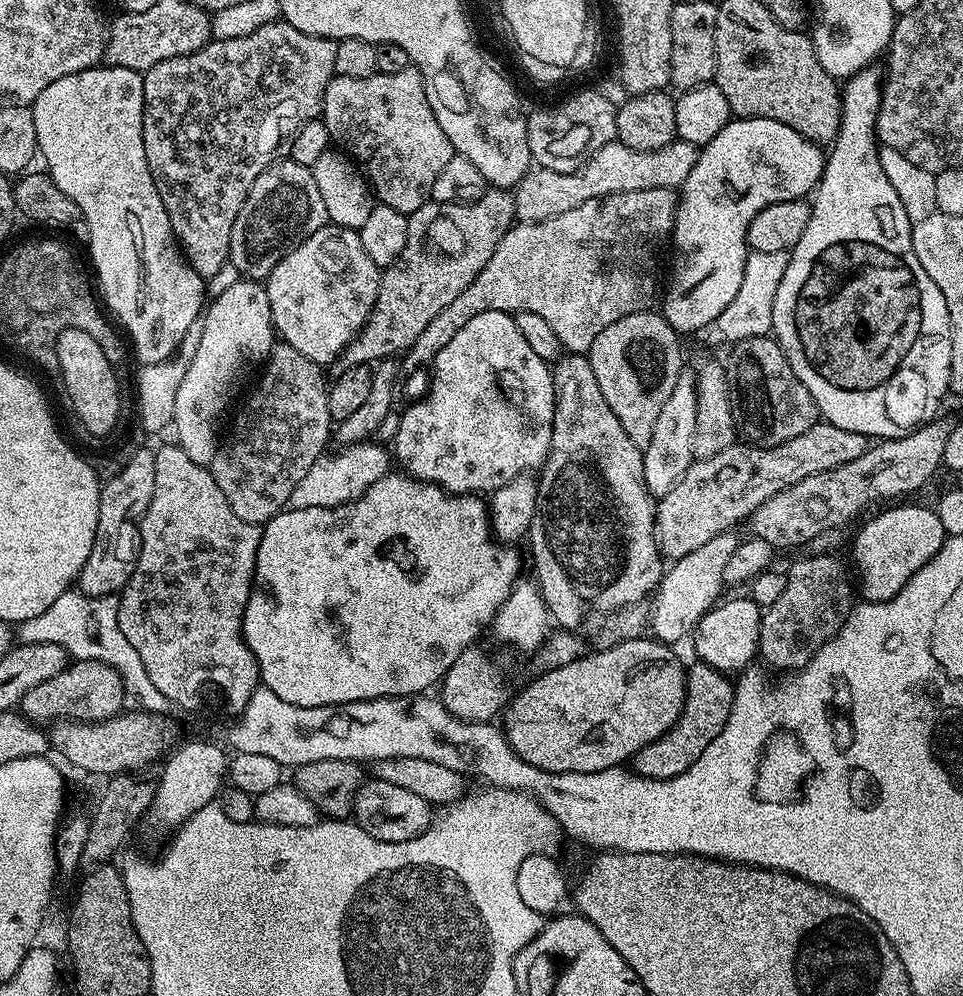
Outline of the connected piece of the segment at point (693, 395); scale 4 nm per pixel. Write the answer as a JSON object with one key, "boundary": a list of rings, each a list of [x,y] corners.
{"boundary":[[[681,371],[674,390],[670,390],[670,398],[666,398],[666,406],[662,406],[662,414],[658,414],[658,423],[654,426],[654,434],[650,442],[642,449],[644,453],[644,481],[654,497],[670,494],[674,486],[686,474],[693,462],[694,450],[694,418],[698,415],[698,394],[696,393],[696,377],[691,371]]]}

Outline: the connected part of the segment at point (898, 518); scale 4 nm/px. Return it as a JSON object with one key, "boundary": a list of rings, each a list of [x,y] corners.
{"boundary":[[[914,504],[900,505],[891,505],[887,507],[890,509],[870,519],[854,538],[852,554],[858,572],[858,592],[867,603],[892,598],[947,539],[935,509]]]}

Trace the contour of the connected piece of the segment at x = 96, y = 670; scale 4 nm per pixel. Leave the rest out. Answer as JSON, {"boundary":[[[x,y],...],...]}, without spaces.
{"boundary":[[[97,660],[69,663],[60,674],[39,682],[19,702],[19,711],[37,726],[58,720],[109,720],[124,708],[124,687],[118,670]]]}

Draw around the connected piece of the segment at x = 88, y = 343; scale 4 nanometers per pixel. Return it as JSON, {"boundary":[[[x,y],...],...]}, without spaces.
{"boundary":[[[67,328],[62,330],[62,334],[58,334],[56,353],[60,367],[59,379],[64,379],[64,392],[68,395],[68,400],[72,403],[72,408],[76,411],[81,426],[92,436],[110,435],[120,420],[120,384],[116,381],[117,369],[108,361],[106,354],[102,354],[102,346],[94,338],[90,338],[86,330]]]}

